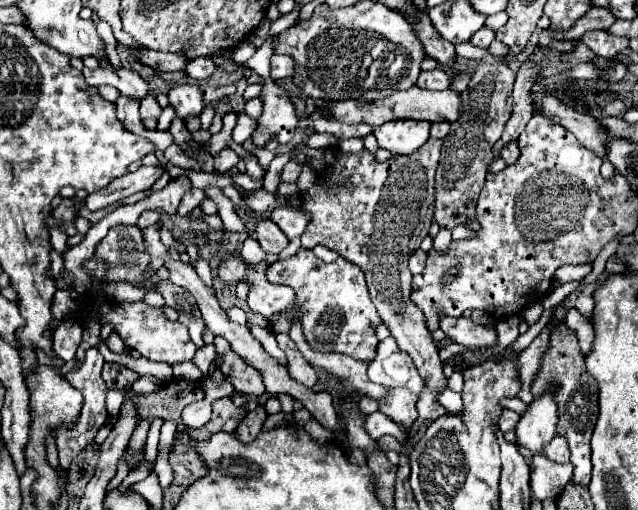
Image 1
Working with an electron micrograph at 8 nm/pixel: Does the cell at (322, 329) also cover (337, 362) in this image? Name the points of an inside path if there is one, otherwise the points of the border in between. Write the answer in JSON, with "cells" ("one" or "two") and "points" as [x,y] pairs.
{"cells":"two","points":[[298,318],[307,341],[317,351],[344,353],[355,359],[370,362]]}

